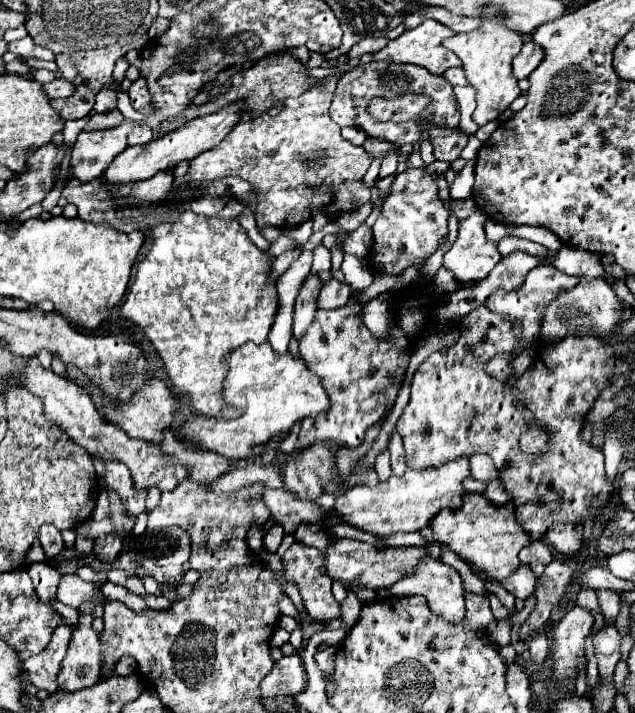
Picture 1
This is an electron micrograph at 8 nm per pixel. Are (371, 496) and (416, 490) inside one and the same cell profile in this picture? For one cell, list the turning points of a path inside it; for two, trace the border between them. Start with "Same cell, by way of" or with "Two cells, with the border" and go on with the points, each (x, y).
Same cell, by way of (394, 494)

